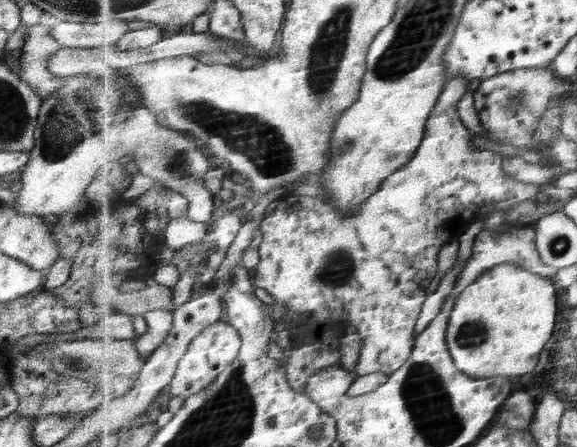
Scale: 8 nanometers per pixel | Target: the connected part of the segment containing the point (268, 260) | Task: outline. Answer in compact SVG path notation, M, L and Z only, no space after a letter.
M456 77L448 83L445 91L442 92L441 99L438 100L437 107L434 108L433 115L430 116L429 127L426 128L426 137L421 147L418 148L416 157L398 173L390 176L385 181L385 184L382 185L380 191L370 197L369 201L366 201L361 206L361 209L358 209L357 213L352 215L339 213L339 210L335 209L336 205L326 202L322 196L290 195L290 197L281 200L279 206L263 221L261 231L265 233L265 239L260 249L262 261L256 268L256 279L254 279L256 287L268 291L272 297L276 298L276 303L283 304L286 307L288 312L281 318L282 322L290 322L292 320L290 324L302 327L302 315L304 315L304 319L308 319L308 317L312 319L314 311L316 311L316 325L318 323L324 325L324 323L330 323L330 321L336 319L336 323L340 323L340 321L346 323L348 332L353 330L362 334L362 337L364 337L364 350L356 369L356 372L360 375L370 375L370 373L378 373L378 371L391 375L403 365L406 365L410 357L413 357L417 349L417 323L422 315L424 304L428 300L428 291L424 289L422 283L426 279L436 276L439 272L438 265L441 263L441 252L444 247L455 239L461 239L470 230L476 219L476 213L484 207L484 203L490 206L490 203L496 204L501 201L510 201L510 199L515 199L522 203L522 201L528 201L528 199L535 199L536 195L540 195L540 191L542 191L542 186L540 185L529 185L518 181L517 178L506 176L505 164L508 157L505 155L500 157L494 151L478 151L472 145L472 157L470 157L470 143L468 141L472 139L472 131L466 129L466 125L462 123L462 119L458 115L458 105L464 99L470 82L466 77L464 79Z

